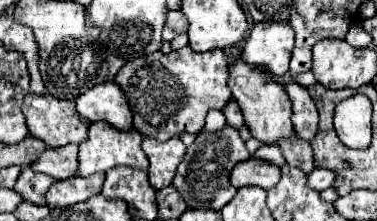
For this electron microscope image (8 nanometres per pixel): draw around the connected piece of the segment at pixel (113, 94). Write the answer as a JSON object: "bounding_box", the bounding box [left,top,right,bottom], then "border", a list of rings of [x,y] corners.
{"bounding_box":[76,79,132,131],"border":[[[114,79],[96,85],[76,99],[76,109],[86,121],[106,121],[118,131],[132,129],[132,113]]]}

